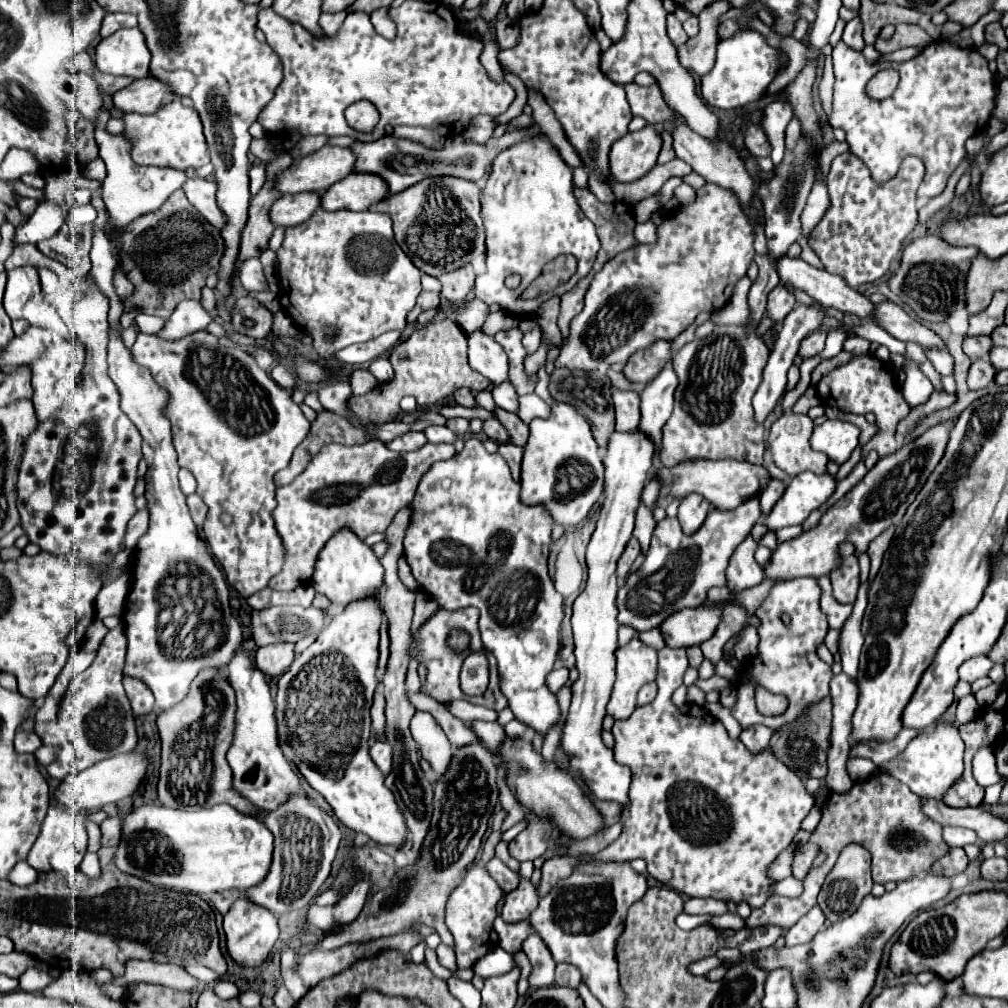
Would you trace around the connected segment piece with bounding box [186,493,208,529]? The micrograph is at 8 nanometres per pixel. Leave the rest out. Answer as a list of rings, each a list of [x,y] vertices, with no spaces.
[[[194,493],[194,495],[188,495],[186,497],[186,505],[190,509],[190,515],[192,515],[192,521],[196,523],[196,527],[200,529],[204,525],[204,519],[206,519],[206,513],[208,513],[208,507],[206,503]]]

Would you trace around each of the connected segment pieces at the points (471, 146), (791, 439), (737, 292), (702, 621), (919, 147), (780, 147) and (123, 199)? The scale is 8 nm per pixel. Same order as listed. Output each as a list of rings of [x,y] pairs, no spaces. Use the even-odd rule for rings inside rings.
[[[522,129],[522,131],[504,133],[504,135],[498,137],[498,139],[490,139],[490,141],[486,143],[486,147],[480,147],[480,145],[476,145],[476,143],[472,143],[472,141],[470,141],[470,143],[464,143],[464,139],[462,139],[460,135],[456,135],[456,137],[446,139],[446,145],[444,145],[442,149],[426,149],[424,145],[414,143],[414,141],[410,141],[410,139],[398,139],[398,137],[386,135],[386,137],[382,137],[382,139],[372,141],[372,143],[352,143],[352,145],[350,145],[350,151],[352,151],[354,157],[356,157],[356,161],[354,161],[354,173],[372,173],[372,175],[382,177],[382,179],[386,181],[386,185],[388,185],[388,195],[390,195],[390,193],[394,195],[394,193],[406,189],[406,187],[414,185],[416,181],[422,181],[422,177],[454,175],[454,177],[466,177],[468,181],[480,181],[480,179],[484,177],[486,165],[492,163],[494,157],[496,157],[502,149],[506,149],[506,147],[510,147],[510,145],[514,145],[514,143],[518,143],[518,141],[522,141],[522,139],[526,139],[526,137],[532,137],[532,135],[538,135],[538,131],[534,131],[534,129]]]
[[[786,411],[778,417],[768,433],[768,451],[784,473],[798,475],[804,471],[812,471],[816,475],[826,473],[828,457],[820,451],[810,449],[810,433],[814,421],[808,415],[798,415]]]
[[[744,275],[732,293],[730,303],[726,305],[724,311],[720,311],[720,315],[712,315],[712,321],[716,325],[720,323],[746,323],[748,321],[748,305],[746,305],[746,291],[750,289],[752,281],[748,279],[748,275]]]
[[[700,605],[694,609],[682,609],[666,617],[658,627],[666,647],[692,647],[710,639],[720,623],[720,609],[712,605]]]
[[[946,39],[932,41],[920,55],[904,63],[872,63],[864,59],[862,53],[846,47],[842,41],[832,49],[832,59],[834,59],[836,83],[834,83],[832,113],[828,115],[828,121],[834,129],[842,129],[846,133],[846,143],[850,145],[850,153],[862,159],[862,163],[870,169],[872,179],[876,183],[886,183],[888,179],[892,179],[898,173],[900,161],[904,157],[918,155],[926,163],[926,177],[918,189],[918,195],[920,197],[940,195],[952,171],[966,157],[966,149],[964,149],[966,139],[982,131],[988,125],[988,119],[992,117],[994,99],[996,99],[996,79],[988,71],[988,61],[974,47],[956,47]],[[880,69],[896,69],[900,75],[900,83],[888,99],[874,101],[866,97],[864,87],[870,81],[870,77]]]
[[[774,101],[764,109],[762,119],[758,123],[764,129],[766,139],[772,145],[774,165],[778,165],[778,161],[782,161],[782,157],[784,157],[784,147],[786,147],[784,145],[784,131],[786,131],[786,125],[790,123],[792,115],[794,115],[794,111],[786,101]]]
[[[100,109],[100,127],[96,129],[96,143],[100,149],[100,157],[106,163],[108,175],[102,183],[102,199],[106,205],[106,211],[110,215],[112,233],[108,235],[114,255],[120,253],[120,231],[130,225],[136,217],[156,211],[164,205],[164,201],[176,191],[182,189],[184,183],[190,179],[184,171],[178,169],[160,169],[160,167],[140,167],[130,161],[130,143],[122,135],[110,135],[104,131],[106,121],[110,119],[110,113],[106,109]]]

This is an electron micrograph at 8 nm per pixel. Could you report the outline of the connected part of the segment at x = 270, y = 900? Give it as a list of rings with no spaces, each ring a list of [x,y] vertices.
[[[292,797],[286,805],[268,813],[264,823],[274,835],[272,865],[268,875],[246,891],[246,897],[276,915],[304,909],[314,901],[322,883],[330,875],[330,865],[340,843],[340,829],[330,815],[312,805],[306,797]]]

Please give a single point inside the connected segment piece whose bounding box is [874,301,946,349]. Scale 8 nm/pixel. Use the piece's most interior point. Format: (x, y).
(895, 320)

